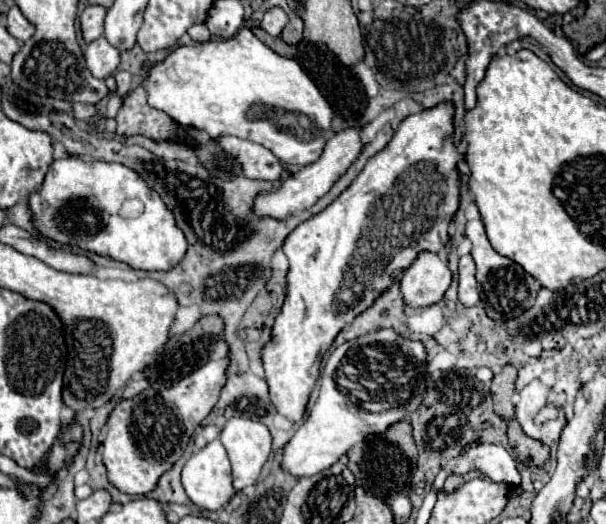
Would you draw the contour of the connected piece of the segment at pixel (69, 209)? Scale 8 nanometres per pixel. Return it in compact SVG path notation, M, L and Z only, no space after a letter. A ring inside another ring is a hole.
M73 156L53 160L45 174L41 188L29 196L27 206L33 216L33 226L43 238L53 240L61 246L69 244L73 248L75 246L81 248L83 252L91 252L91 254L107 256L117 262L125 262L137 270L171 270L173 266L179 264L179 260L187 252L187 240L185 240L183 232L179 232L179 228L175 228L175 220L173 220L171 212L167 212L163 200L159 200L159 194L151 192L151 188L147 188L147 184L143 184L143 180L139 180L139 176L135 176L135 172L131 172L123 164L101 162L101 160L83 162ZM131 198L135 198L143 204L143 212L135 218L123 218L119 214L121 204Z

